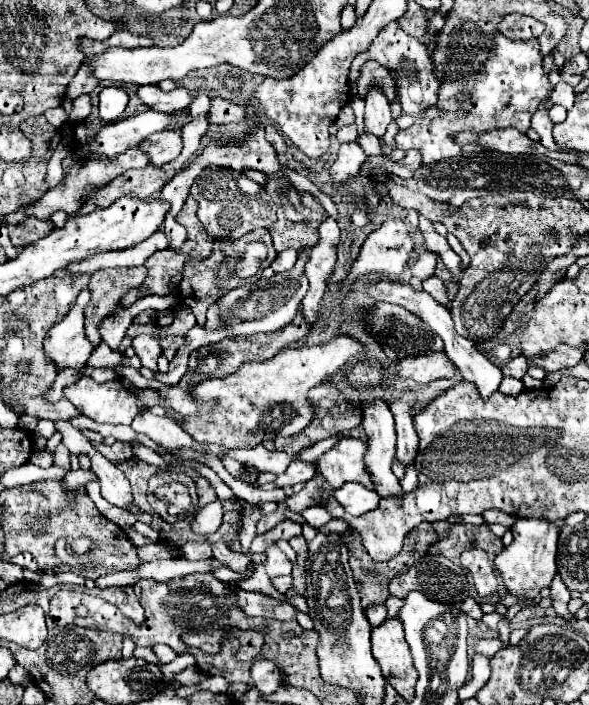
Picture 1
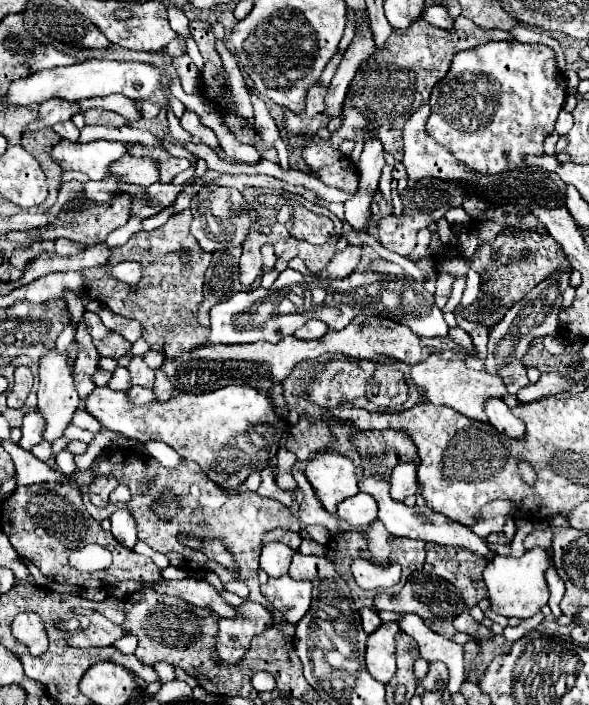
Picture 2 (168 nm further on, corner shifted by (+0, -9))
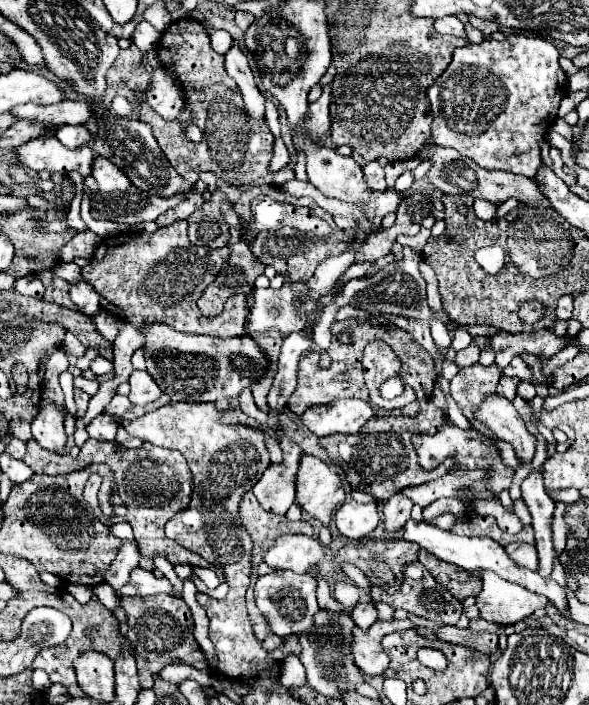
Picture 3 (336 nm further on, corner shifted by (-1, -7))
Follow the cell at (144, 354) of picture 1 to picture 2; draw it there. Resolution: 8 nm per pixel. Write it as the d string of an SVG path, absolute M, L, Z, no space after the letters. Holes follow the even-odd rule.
M131 358L129 366L129 376L131 376L131 384L133 386L143 386L143 388L153 388L153 382L155 382L155 372L139 358Z

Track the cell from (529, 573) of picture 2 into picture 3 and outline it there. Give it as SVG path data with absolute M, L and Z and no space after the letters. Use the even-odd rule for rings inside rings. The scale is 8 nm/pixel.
M482 572L482 592L476 596L480 618L496 624L516 624L546 604L548 598L520 588L498 574Z

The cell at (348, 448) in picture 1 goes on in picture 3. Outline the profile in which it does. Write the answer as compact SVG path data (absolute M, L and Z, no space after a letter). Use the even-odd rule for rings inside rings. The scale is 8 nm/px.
M304 454L296 474L296 502L322 524L330 524L332 514L344 500L346 486L338 470L318 456Z

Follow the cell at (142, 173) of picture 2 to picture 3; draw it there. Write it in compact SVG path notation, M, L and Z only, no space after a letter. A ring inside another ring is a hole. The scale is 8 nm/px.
M96 158L94 160L94 170L92 176L96 178L98 186L102 192L114 192L114 190L128 190L132 188L132 184L128 182L128 176L112 162L108 162L108 158Z

